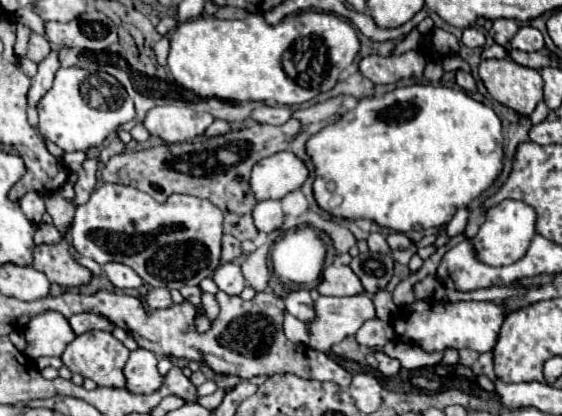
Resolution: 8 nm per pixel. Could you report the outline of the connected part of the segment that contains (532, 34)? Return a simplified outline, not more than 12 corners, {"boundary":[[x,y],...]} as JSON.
{"boundary":[[523,25],[511,47],[519,51],[543,49],[543,35],[531,25]]}

